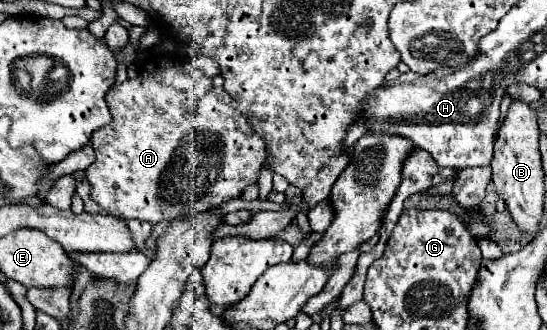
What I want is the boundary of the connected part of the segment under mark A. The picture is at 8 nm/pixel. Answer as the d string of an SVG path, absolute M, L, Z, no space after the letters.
M171 55L145 62L134 79L114 85L106 93L112 123L92 135L96 161L86 169L90 199L108 215L160 223L190 213L210 211L242 195L248 185L258 183L258 173L268 157L262 137L250 129L250 123L234 107L232 97L212 85L212 79L190 61L172 63Z

